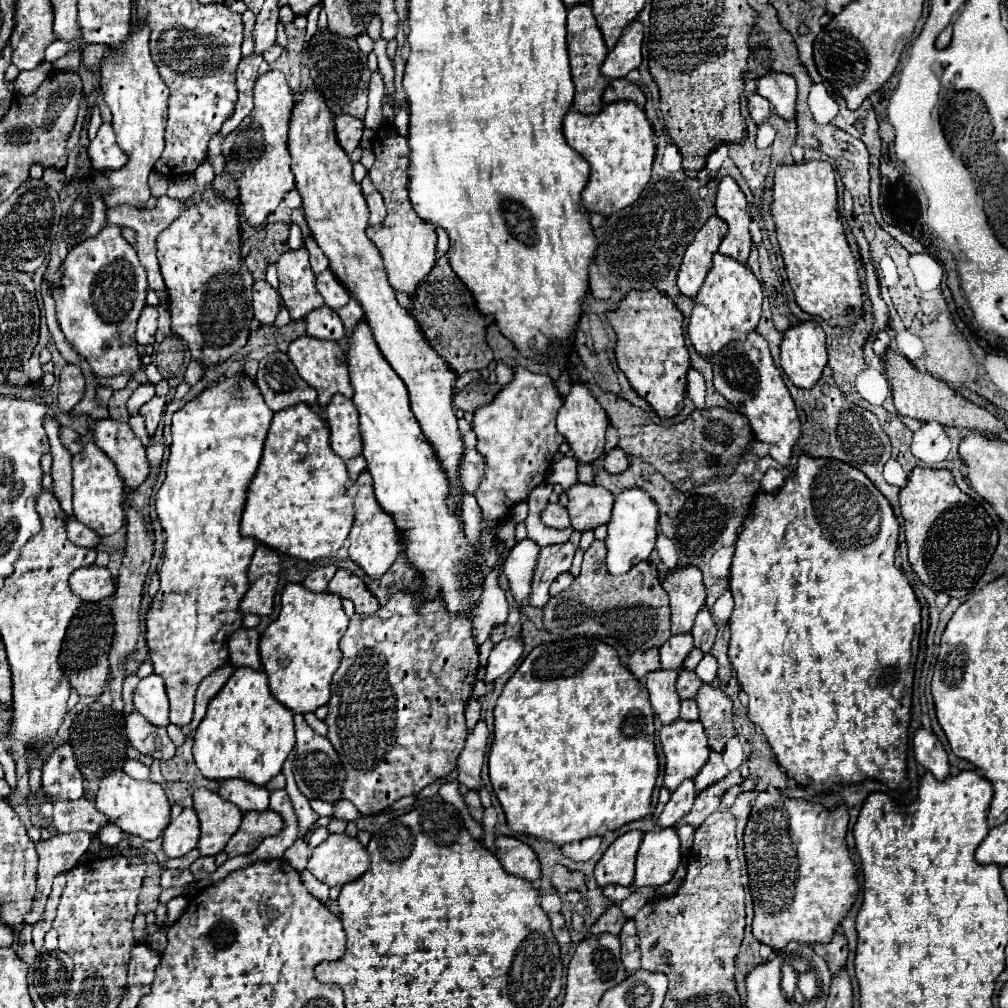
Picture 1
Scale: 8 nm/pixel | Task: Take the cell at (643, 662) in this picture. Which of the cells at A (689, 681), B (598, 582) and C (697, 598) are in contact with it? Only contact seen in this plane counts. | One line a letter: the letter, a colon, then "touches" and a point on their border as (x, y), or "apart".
A: apart
B: touches (644, 650)
C: apart

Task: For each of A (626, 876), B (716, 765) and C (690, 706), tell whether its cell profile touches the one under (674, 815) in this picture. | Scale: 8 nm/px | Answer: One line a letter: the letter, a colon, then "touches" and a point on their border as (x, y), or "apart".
A: apart
B: touches (694, 784)
C: apart

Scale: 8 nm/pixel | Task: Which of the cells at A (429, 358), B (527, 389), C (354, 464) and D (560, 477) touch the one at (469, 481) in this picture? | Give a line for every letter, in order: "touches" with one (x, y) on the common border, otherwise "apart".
A: touches (460, 470)
B: touches (484, 470)
C: apart
D: apart

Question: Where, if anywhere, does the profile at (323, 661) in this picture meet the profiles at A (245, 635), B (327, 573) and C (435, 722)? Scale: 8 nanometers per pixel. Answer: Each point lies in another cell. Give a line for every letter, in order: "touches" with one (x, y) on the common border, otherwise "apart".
A: touches (259, 651)
B: touches (312, 590)
C: touches (339, 661)

